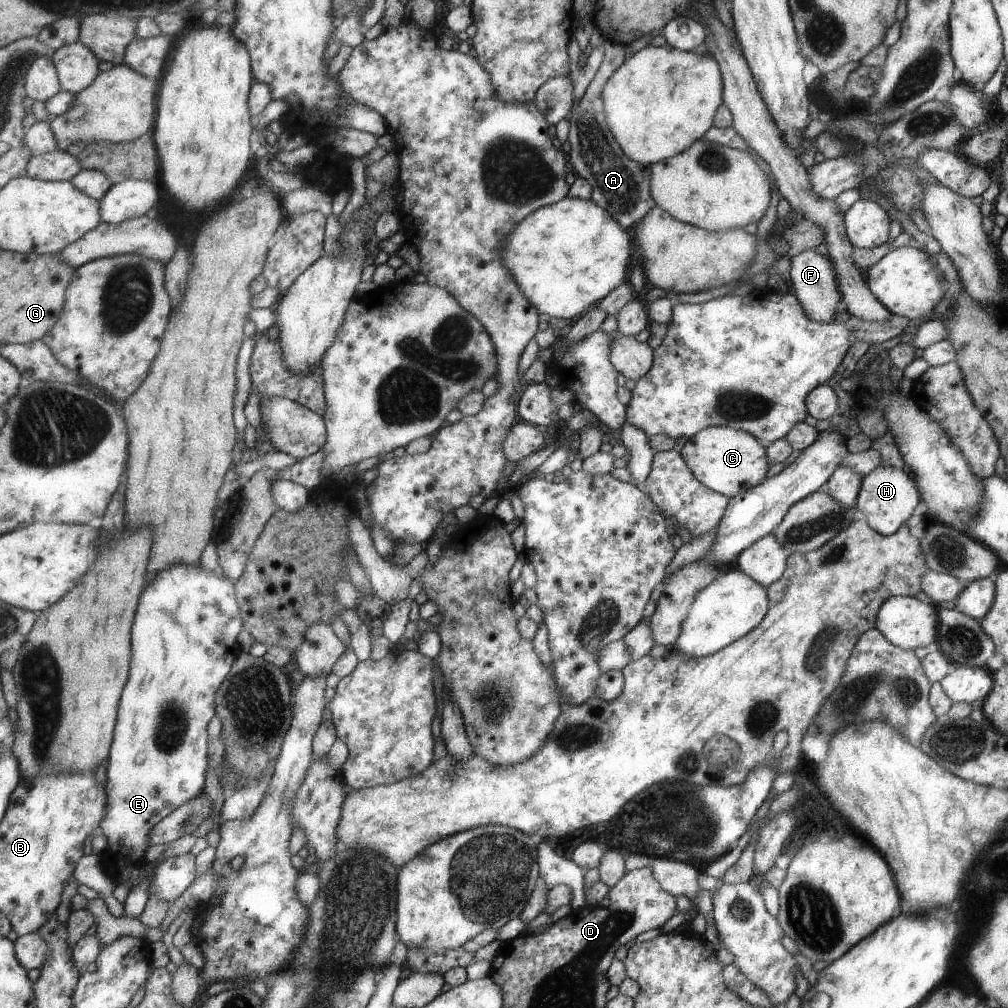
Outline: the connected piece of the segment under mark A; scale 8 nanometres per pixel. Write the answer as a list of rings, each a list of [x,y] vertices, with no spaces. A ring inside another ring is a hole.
[[[604,40],[603,59],[580,100],[574,101],[565,116],[569,123],[567,139],[570,146],[570,166],[576,177],[584,178],[591,186],[590,199],[596,202],[622,227],[632,228],[651,210],[654,200],[650,195],[650,165],[629,160],[608,130],[602,109],[601,89],[608,78],[625,60],[622,44]]]

